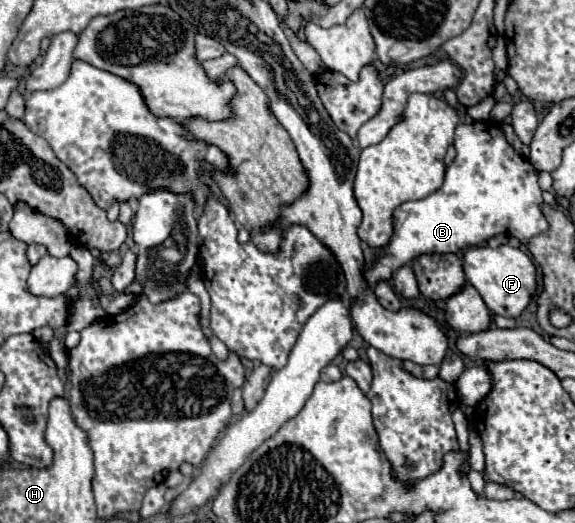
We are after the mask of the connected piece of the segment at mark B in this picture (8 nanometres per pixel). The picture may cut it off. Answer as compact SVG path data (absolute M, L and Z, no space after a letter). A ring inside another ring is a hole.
M486 121L482 123L460 123L456 127L454 135L454 147L456 147L456 157L452 165L446 169L446 179L438 191L432 195L418 199L418 201L406 201L394 211L394 233L390 243L386 245L386 255L374 259L370 267L364 269L364 281L368 285L376 285L378 281L390 279L392 273L412 261L418 255L424 253L460 253L466 247L474 247L480 243L486 243L490 237L508 233L516 237L520 243L530 243L532 237L548 231L548 221L542 213L542 189L538 185L538 171L524 159L522 155L516 153L516 149L506 141L502 129Z

